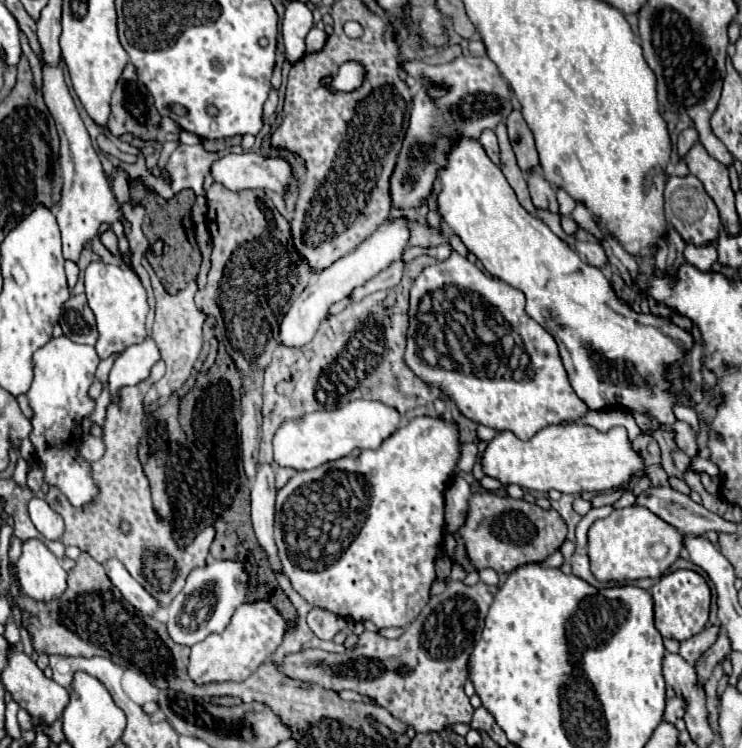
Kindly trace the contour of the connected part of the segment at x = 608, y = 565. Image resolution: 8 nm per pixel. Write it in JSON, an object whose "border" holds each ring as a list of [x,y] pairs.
{"border":[[[641,505],[615,509],[609,517],[597,519],[589,527],[587,537],[591,573],[601,583],[627,583],[647,577],[661,577],[679,557],[679,551],[683,547],[683,535]]]}

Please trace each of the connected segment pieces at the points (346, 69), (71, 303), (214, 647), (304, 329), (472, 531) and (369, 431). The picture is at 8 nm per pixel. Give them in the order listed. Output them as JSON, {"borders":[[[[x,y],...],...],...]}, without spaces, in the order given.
{"borders":[[[[351,61],[351,63],[341,65],[337,77],[325,79],[325,83],[331,83],[331,87],[335,91],[349,91],[349,89],[357,89],[361,85],[363,75],[365,75],[365,71],[361,69],[361,65],[357,65],[357,63]]],[[[85,293],[73,295],[63,303],[59,325],[63,329],[63,335],[75,343],[95,345],[95,341],[97,341],[95,317],[87,305]]],[[[267,601],[243,603],[233,613],[231,623],[223,633],[209,635],[205,641],[191,647],[187,673],[195,685],[243,681],[261,663],[271,659],[275,649],[281,645],[283,637],[285,637],[285,619]]],[[[407,217],[387,219],[353,253],[337,259],[329,269],[323,269],[321,273],[313,275],[309,285],[299,295],[299,299],[291,305],[289,313],[285,315],[285,321],[281,323],[281,329],[279,329],[281,343],[287,345],[287,347],[307,345],[313,339],[313,335],[317,333],[321,321],[327,317],[327,311],[333,303],[345,299],[355,287],[373,279],[375,275],[385,271],[391,263],[401,261],[401,255],[403,255],[407,243],[409,243],[409,237],[411,237],[411,229],[409,229],[409,219]]],[[[489,491],[473,493],[469,501],[469,511],[465,523],[459,527],[457,535],[465,543],[467,557],[471,559],[477,571],[495,569],[499,575],[511,573],[519,565],[541,563],[565,541],[567,529],[557,511],[541,509],[535,503],[527,503],[523,499],[499,497]]],[[[357,399],[337,411],[309,413],[299,419],[287,419],[281,423],[273,437],[275,465],[289,467],[295,471],[311,471],[323,463],[347,457],[353,449],[377,449],[401,421],[401,415],[379,401]]]]}

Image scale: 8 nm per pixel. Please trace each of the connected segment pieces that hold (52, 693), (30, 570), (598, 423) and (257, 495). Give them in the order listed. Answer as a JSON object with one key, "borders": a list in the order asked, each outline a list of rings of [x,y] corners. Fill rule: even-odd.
{"borders":[[[[9,647],[7,651],[7,667],[1,673],[1,683],[5,691],[11,693],[13,701],[17,701],[19,707],[29,711],[31,717],[41,717],[41,721],[53,723],[57,717],[61,717],[65,705],[69,703],[69,691],[57,685],[53,679],[47,679],[43,671],[35,665],[35,661],[17,647]]],[[[39,539],[23,541],[23,553],[17,561],[21,589],[39,601],[51,601],[65,591],[67,573],[59,559]]],[[[605,409],[601,413],[587,413],[573,423],[577,423],[577,425],[585,423],[585,425],[591,425],[591,427],[603,431],[603,433],[611,431],[613,427],[625,427],[627,435],[629,435],[629,441],[633,441],[641,433],[633,415],[627,409]]],[[[267,463],[259,465],[255,483],[251,487],[251,517],[253,517],[253,529],[261,543],[261,547],[267,551],[271,567],[281,569],[277,547],[273,541],[273,507],[275,507],[275,469]]]]}

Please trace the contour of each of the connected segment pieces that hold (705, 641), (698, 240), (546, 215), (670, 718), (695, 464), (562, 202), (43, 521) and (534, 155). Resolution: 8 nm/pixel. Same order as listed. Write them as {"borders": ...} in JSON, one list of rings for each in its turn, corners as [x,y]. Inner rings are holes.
{"borders":[[[[713,625],[713,627],[707,627],[705,631],[701,631],[697,637],[691,637],[689,641],[683,641],[681,643],[681,649],[679,649],[679,655],[689,663],[689,665],[697,665],[699,657],[715,643],[717,639],[717,633],[719,633],[719,627]]],[[[695,175],[667,177],[667,183],[665,183],[665,217],[679,231],[679,235],[685,239],[685,243],[693,243],[693,245],[715,243],[715,239],[719,237],[719,231],[721,231],[719,209],[717,209],[715,201],[707,195],[703,183]]],[[[537,209],[537,215],[551,227],[551,231],[557,235],[557,237],[561,237],[563,241],[565,241],[565,233],[563,233],[563,229],[561,229],[560,216],[559,214],[549,213],[549,211],[541,211],[541,209]]],[[[677,697],[669,699],[667,701],[667,707],[665,707],[665,713],[663,713],[663,721],[667,723],[675,723],[679,717],[683,717],[683,711],[685,711],[685,703]]],[[[696,455],[691,459],[690,469],[696,471],[698,474],[708,473],[710,477],[723,477],[723,474],[721,473],[721,471],[719,471],[717,465],[715,465],[711,460],[704,459],[699,455]]],[[[551,183],[551,187],[555,189],[555,195],[559,199],[559,213],[561,213],[561,221],[565,221],[565,217],[571,215],[571,211],[575,209],[575,201],[571,199],[571,195],[565,189],[559,189],[557,185]]],[[[33,497],[29,503],[29,515],[37,531],[47,539],[47,541],[59,541],[63,537],[63,521],[61,515],[55,513],[47,501]]],[[[513,109],[513,113],[507,117],[505,125],[509,131],[509,141],[511,141],[513,153],[517,157],[517,163],[519,163],[521,171],[527,175],[539,167],[539,153],[535,149],[533,131],[529,129],[521,111],[517,111],[517,109]]]]}

